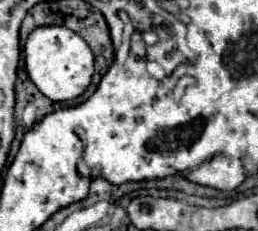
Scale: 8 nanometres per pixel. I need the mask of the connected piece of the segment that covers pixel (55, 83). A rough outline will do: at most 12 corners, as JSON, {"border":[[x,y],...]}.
{"border":[[64,26],[28,36],[26,70],[54,102],[86,92],[90,46]]}

